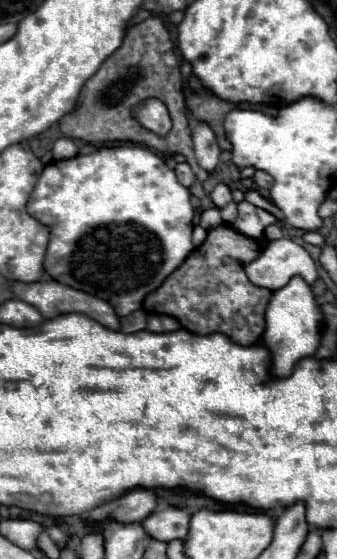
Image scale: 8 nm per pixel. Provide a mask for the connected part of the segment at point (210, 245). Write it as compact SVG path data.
M220 225L208 231L206 241L156 289L144 299L148 313L176 317L184 329L198 335L222 333L238 345L254 345L264 333L264 311L272 291L248 281L244 267L260 255L256 241Z

